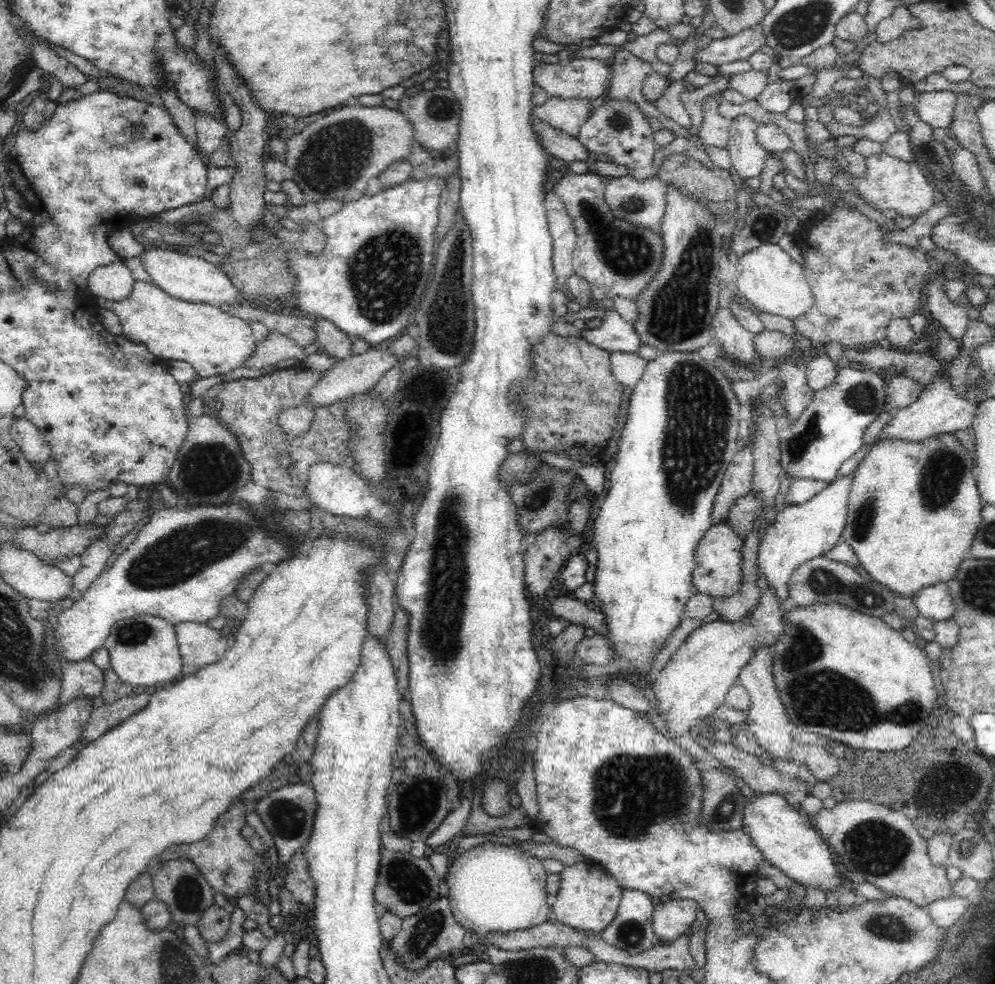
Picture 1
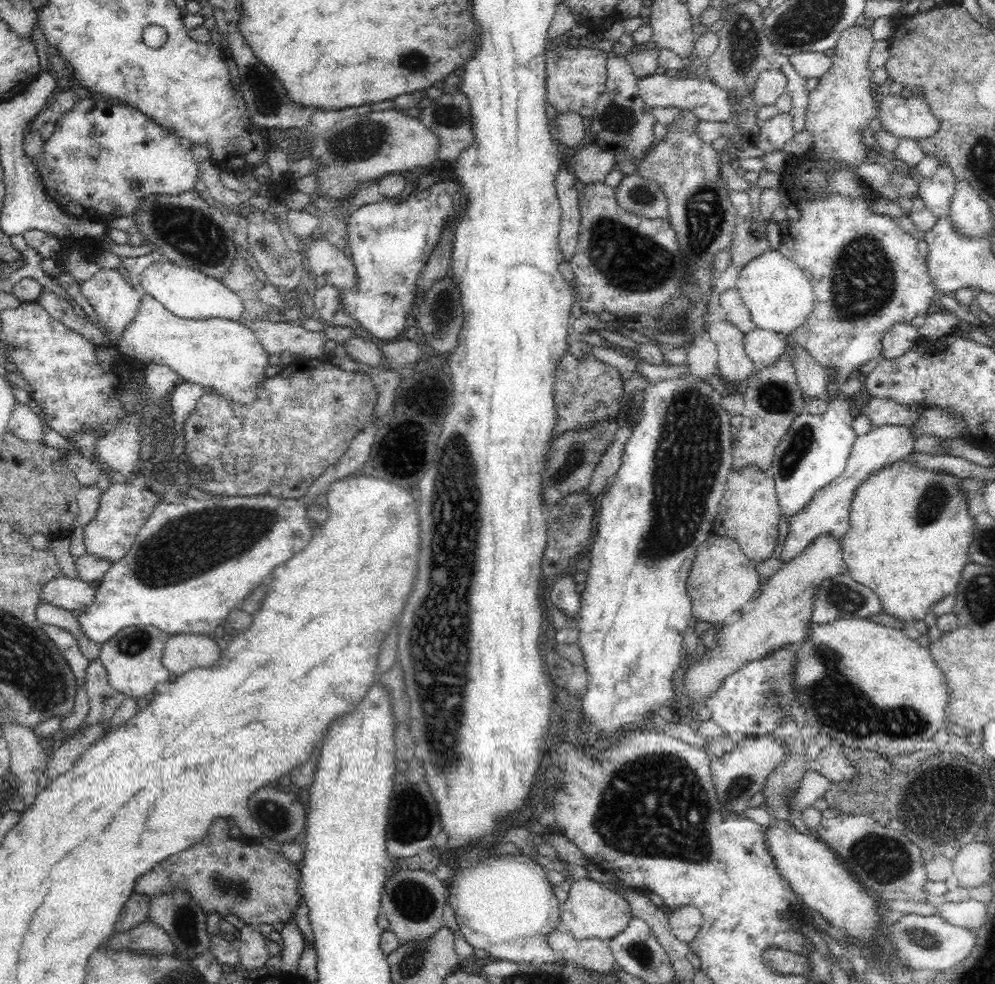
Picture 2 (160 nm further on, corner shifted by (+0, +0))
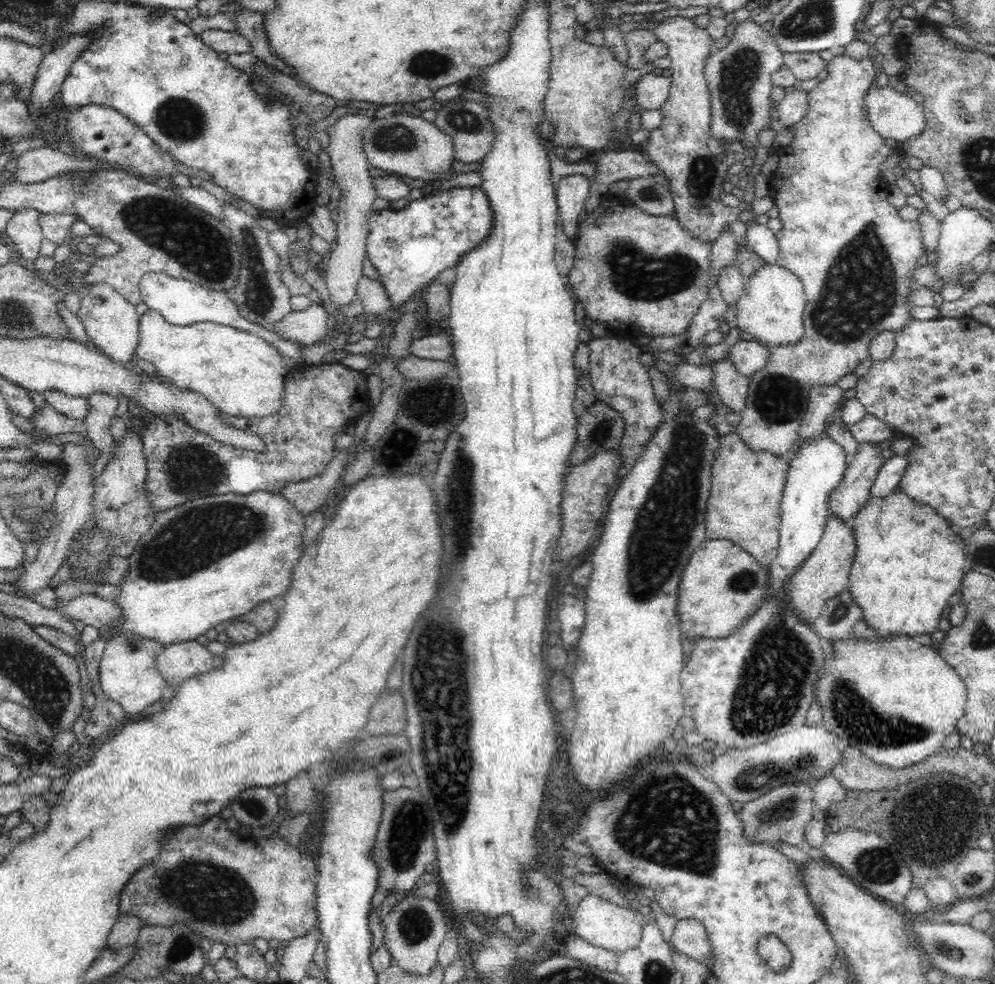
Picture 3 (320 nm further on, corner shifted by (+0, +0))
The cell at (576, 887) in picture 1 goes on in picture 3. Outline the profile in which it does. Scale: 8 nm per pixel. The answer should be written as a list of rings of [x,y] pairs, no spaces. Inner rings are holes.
[[[598,896],[584,897],[580,904],[574,906],[572,912],[572,926],[579,938],[605,950],[622,953],[634,950],[642,942],[643,924],[635,912],[621,908],[616,904],[606,902]]]

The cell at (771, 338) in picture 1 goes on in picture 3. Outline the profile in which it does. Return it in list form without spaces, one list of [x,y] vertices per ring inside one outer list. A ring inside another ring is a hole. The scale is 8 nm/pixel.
[[[739,340],[730,346],[724,359],[728,359],[732,363],[734,371],[749,378],[766,366],[769,354],[770,346],[760,343],[760,341]]]

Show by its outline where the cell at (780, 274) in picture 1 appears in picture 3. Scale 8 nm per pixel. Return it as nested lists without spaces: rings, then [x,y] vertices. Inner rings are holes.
[[[777,263],[765,265],[747,281],[744,292],[734,304],[736,324],[740,332],[752,336],[752,340],[760,341],[770,347],[794,346],[804,336],[802,316],[806,297],[800,281],[792,272],[780,267]]]

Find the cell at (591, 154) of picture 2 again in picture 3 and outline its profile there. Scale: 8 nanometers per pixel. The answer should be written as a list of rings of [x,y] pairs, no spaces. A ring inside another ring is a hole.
[[[611,151],[601,155],[598,176],[590,180],[590,192],[586,198],[584,213],[588,216],[593,210],[601,208],[603,198],[608,195],[610,184],[616,180],[653,178],[661,170],[649,157],[638,151]]]

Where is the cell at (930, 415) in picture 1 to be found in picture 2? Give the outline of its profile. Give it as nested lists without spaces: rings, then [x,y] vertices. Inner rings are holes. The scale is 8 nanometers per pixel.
[[[900,426],[872,428],[867,434],[857,436],[850,451],[844,473],[824,486],[823,489],[818,490],[810,504],[791,518],[789,524],[790,534],[784,540],[780,560],[785,563],[796,558],[817,537],[820,537],[820,534],[830,534],[840,540],[844,538],[849,530],[851,502],[856,489],[866,482],[868,478],[872,478],[872,474],[876,474],[876,472],[880,472],[880,470],[884,470],[884,468],[888,468],[892,464],[904,461],[909,456],[908,454],[912,452],[914,442],[912,430]]]

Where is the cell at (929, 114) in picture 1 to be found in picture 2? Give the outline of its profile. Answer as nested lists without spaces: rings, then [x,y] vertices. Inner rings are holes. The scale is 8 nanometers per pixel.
[[[908,94],[878,96],[877,118],[882,129],[899,139],[923,139],[932,136],[938,127],[936,117],[924,99]]]

